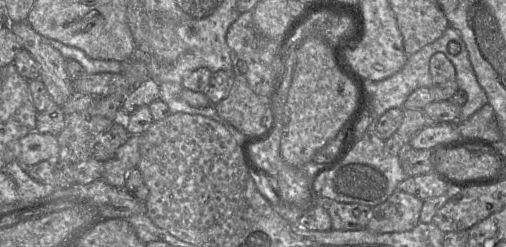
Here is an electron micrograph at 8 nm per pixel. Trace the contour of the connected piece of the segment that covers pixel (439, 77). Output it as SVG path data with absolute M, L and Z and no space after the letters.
M435 53L429 61L432 79L431 94L434 101L449 100L459 89L454 65L444 53Z

